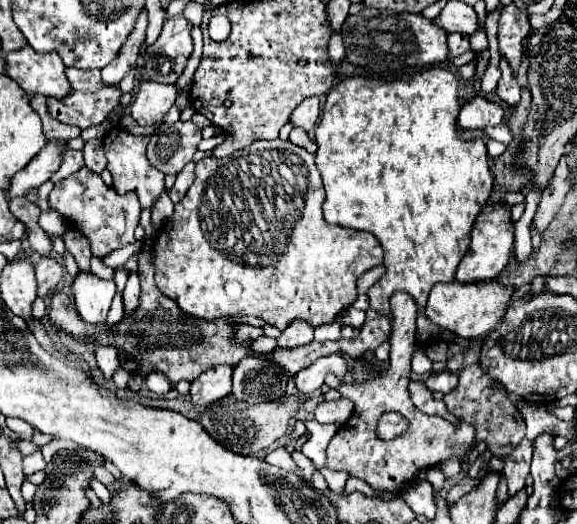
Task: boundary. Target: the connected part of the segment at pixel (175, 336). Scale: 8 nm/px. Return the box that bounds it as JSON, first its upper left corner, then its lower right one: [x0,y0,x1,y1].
[48,249,252,389]

